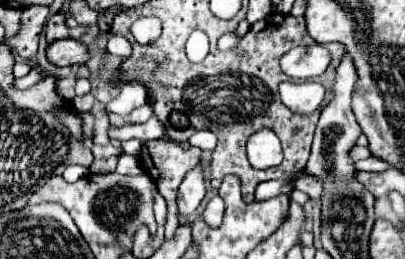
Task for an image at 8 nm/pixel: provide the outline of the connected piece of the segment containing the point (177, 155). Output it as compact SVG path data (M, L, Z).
M151 140L151 142L145 142L143 144L143 150L141 150L141 166L155 180L159 192L167 200L167 224L165 224L165 238L167 240L173 240L175 238L175 230L179 228L179 212L177 212L177 204L175 204L177 188L179 188L183 176L187 174L187 170L191 170L197 164L199 156L201 156L201 150L199 148L181 146L181 144L171 142L171 140L155 140L155 142Z

